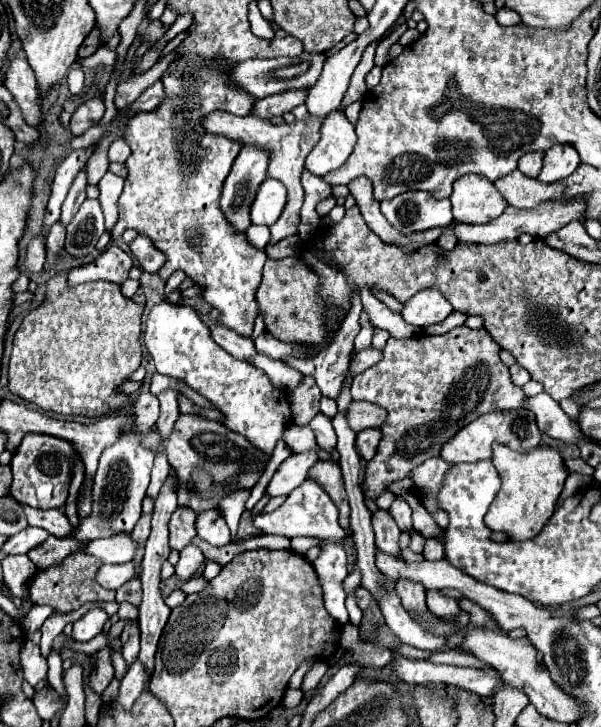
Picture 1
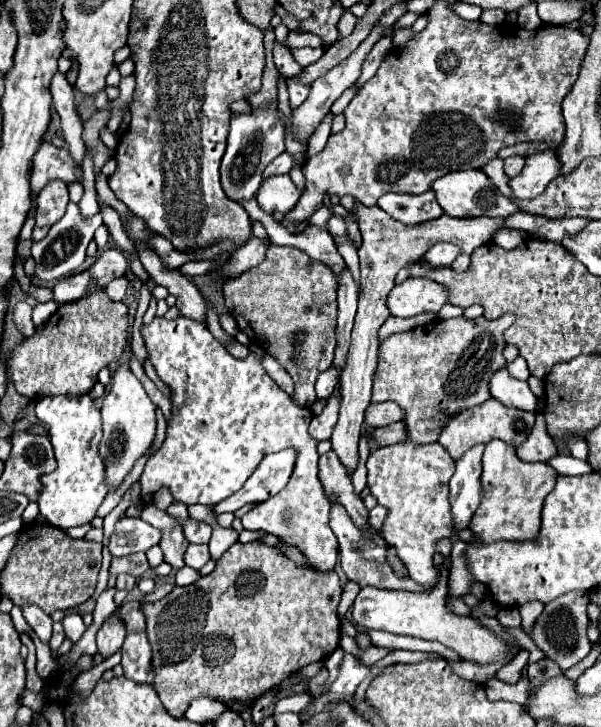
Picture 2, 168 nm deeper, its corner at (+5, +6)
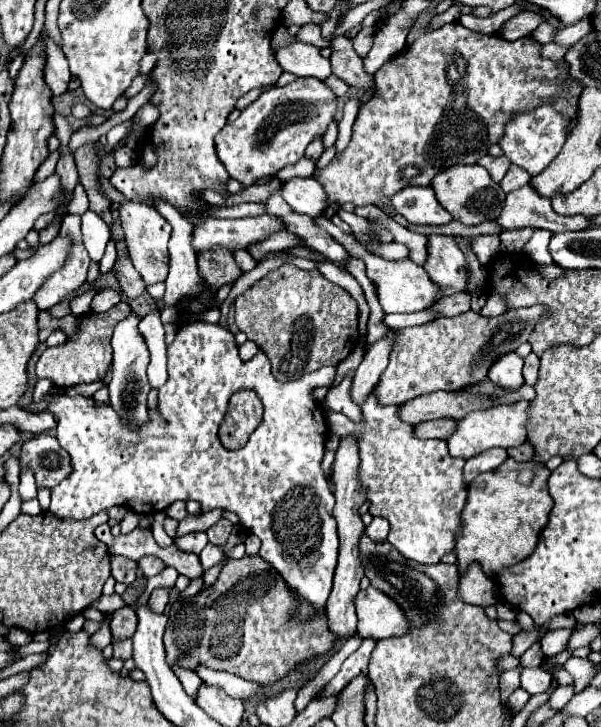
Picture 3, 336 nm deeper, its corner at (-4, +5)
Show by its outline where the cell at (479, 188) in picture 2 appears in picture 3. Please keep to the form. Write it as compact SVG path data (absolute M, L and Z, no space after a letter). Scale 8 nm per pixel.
M477 163L457 165L437 173L431 181L431 187L437 195L437 201L455 217L455 221L461 221L463 225L479 225L483 221L493 221L505 203L505 193L501 191L499 183L495 183L491 175Z

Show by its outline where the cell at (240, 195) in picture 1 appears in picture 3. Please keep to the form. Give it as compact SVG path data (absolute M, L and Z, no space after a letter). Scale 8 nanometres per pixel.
M299 77L299 79L295 79L293 83L289 83L285 87L273 87L269 91L263 91L255 103L251 103L245 111L241 111L237 121L225 125L215 137L217 157L221 159L221 163L225 165L227 173L233 179L237 179L243 185L253 185L253 181L257 181L259 177L273 175L279 169L283 169L285 165L297 163L303 157L305 147L313 139L325 135L329 123L337 119L337 113L339 113L337 97L327 87L325 81L315 79L315 77Z

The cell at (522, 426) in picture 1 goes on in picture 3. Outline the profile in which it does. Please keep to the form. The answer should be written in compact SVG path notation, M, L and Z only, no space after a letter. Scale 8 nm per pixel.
M527 401L521 403L513 403L513 405L499 405L487 411L473 411L469 415L465 415L459 423L457 423L457 431L449 437L449 453L453 457L461 457L461 459L469 459L475 457L491 447L517 447L521 443L527 441L527 429L525 429L525 421L527 421Z

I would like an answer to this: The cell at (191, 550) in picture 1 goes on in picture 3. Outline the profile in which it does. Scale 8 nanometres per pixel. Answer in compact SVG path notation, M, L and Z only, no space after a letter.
M207 543L207 547L199 553L199 557L201 557L201 565L205 569L211 569L213 565L219 565L223 561L223 547Z

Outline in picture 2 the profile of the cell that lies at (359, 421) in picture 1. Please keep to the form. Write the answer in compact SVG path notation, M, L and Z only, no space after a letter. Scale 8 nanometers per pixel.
M394 402L370 404L368 410L364 412L364 422L368 426L372 426L372 428L376 428L376 426L388 426L392 422L398 422L400 418L404 418L404 412Z

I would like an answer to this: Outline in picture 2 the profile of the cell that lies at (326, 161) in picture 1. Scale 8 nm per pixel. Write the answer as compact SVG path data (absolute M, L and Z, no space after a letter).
M286 152L286 154L280 154L278 158L274 158L268 166L266 166L266 170L264 170L264 178L268 178L270 174L288 174L294 166L302 166L304 162L308 160L308 154L304 152L302 156L292 156L290 152Z

